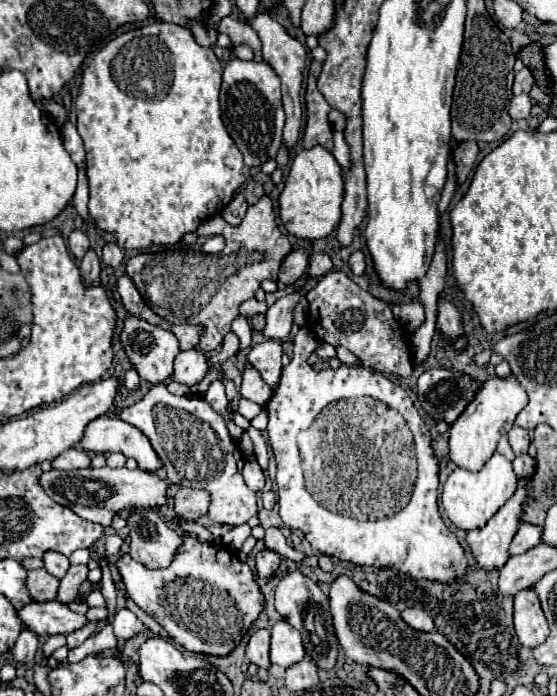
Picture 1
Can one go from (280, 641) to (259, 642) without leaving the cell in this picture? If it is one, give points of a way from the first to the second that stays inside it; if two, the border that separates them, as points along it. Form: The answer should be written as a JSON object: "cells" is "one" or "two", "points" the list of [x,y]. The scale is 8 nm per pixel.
{"cells":"two","points":[[271,631],[271,643],[270,650],[268,653],[268,659],[271,661],[272,665]]}

